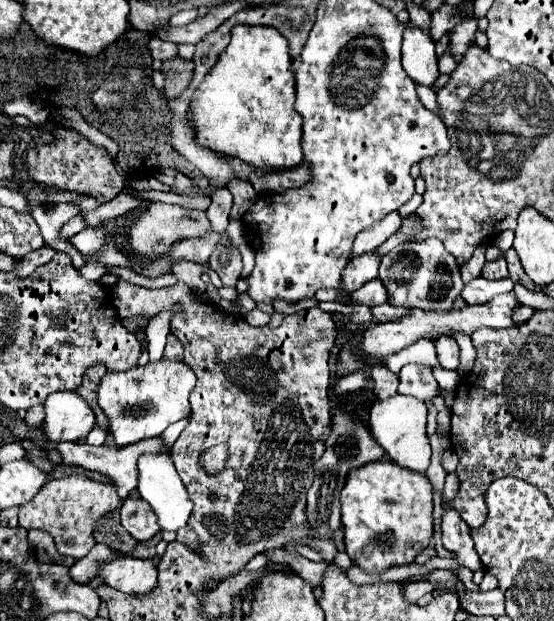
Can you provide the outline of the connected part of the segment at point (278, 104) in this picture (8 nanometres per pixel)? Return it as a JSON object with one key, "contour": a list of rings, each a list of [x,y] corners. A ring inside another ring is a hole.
{"contour":[[[237,25],[231,29],[231,41],[219,55],[219,63],[195,89],[187,117],[201,147],[229,159],[241,159],[261,171],[293,169],[303,161],[301,117],[293,103],[295,81],[287,39],[271,27]]]}

